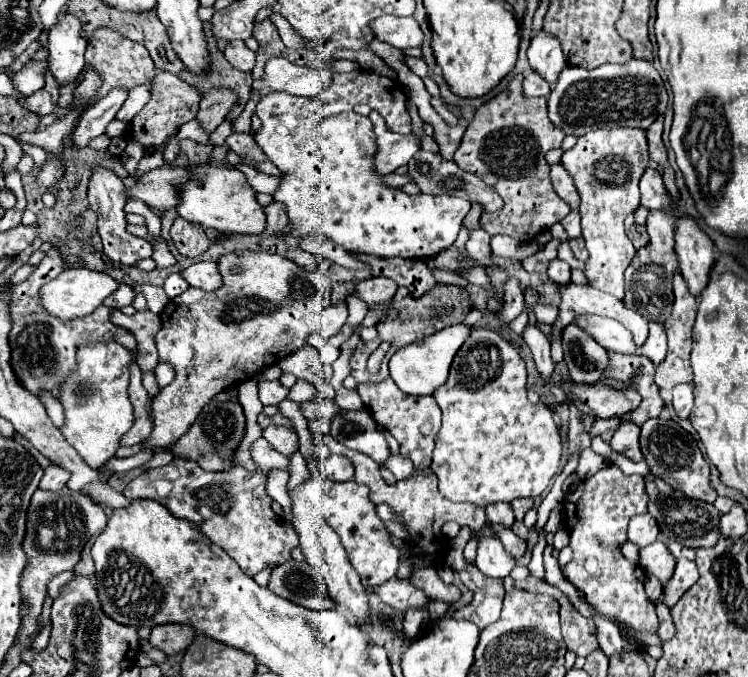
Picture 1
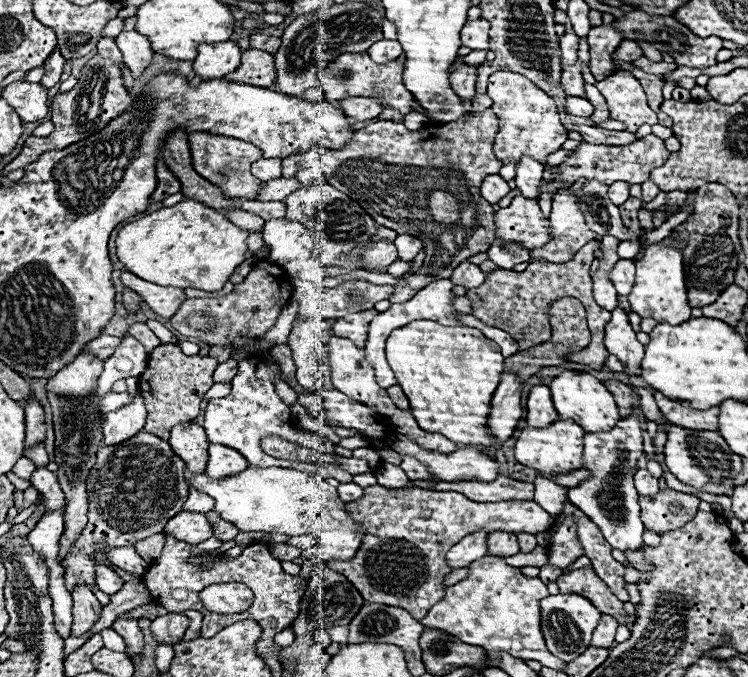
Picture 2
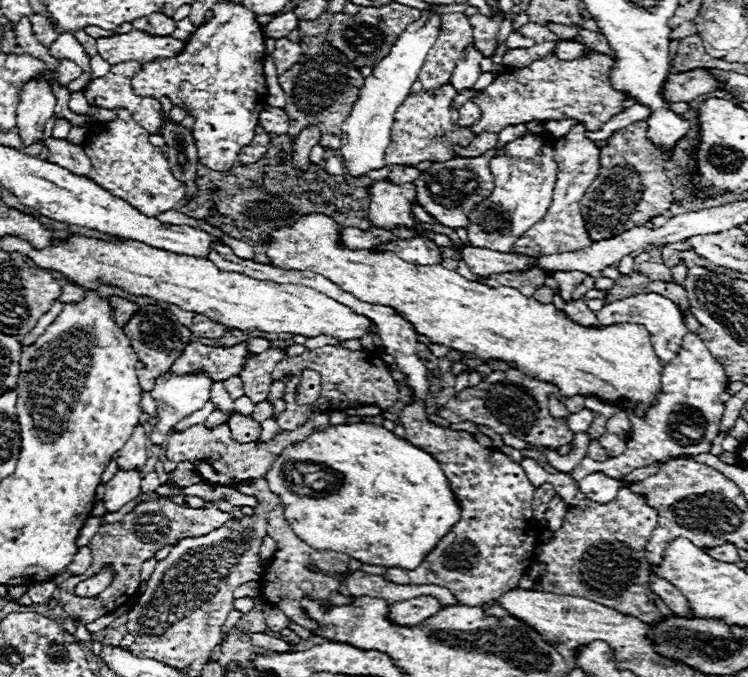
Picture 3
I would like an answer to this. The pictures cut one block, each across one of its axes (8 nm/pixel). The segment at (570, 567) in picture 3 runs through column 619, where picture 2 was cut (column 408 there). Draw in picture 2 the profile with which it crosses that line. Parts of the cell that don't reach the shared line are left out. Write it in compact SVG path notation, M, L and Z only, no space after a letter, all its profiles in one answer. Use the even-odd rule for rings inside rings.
M368 486L366 496L348 502L346 510L354 518L354 522L360 528L364 528L364 538L354 558L330 560L328 566L344 574L358 588L366 602L380 602L388 606L406 608L416 620L422 620L428 614L428 610L444 598L446 586L442 582L452 572L452 568L446 564L446 554L458 540L468 536L468 532L484 528L486 532L504 530L538 534L554 524L554 516L542 510L536 502L474 502L458 492L434 492L422 488L412 488L412 492L388 492L382 486Z

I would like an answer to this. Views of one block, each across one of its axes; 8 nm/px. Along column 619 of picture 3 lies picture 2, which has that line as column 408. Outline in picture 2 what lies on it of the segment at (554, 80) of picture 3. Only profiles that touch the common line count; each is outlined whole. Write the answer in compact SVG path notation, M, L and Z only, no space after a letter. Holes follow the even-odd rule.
M362 52L362 54L344 54L344 56L338 56L324 70L322 90L326 92L330 102L336 102L336 100L342 100L342 98L352 98L352 96L376 98L376 100L384 100L384 102L392 100L394 110L398 110L400 114L410 114L414 110L418 110L418 102L406 90L406 86L402 82L402 72L404 72L404 64L398 62L398 60L392 60L388 64L376 64L376 62L370 60L370 56L366 52Z

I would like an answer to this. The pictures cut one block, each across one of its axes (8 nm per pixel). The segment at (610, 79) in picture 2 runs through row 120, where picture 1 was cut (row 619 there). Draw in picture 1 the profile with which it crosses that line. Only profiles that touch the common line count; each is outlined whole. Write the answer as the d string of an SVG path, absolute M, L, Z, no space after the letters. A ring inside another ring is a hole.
M614 464L602 468L598 474L582 480L574 492L566 496L564 502L564 514L566 514L566 524L570 530L570 548L574 552L572 560L562 566L564 578L572 582L588 600L588 604L594 606L594 610L602 614L612 614L624 624L632 626L634 630L648 630L656 632L658 630L658 616L656 608L648 602L646 592L644 592L644 570L638 564L628 562L620 552L618 546L626 542L626 526L628 520L634 514L644 514L648 508L648 496L644 490L644 478L642 476L624 476L622 470Z

